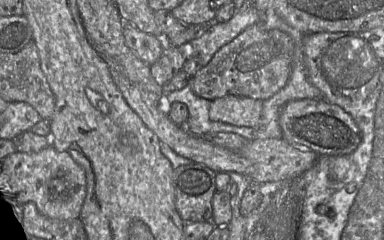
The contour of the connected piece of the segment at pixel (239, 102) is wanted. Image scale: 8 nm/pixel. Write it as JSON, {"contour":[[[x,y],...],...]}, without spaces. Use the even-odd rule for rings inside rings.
{"contour":[[[224,96],[211,101],[209,118],[226,124],[255,127],[261,118],[263,101],[242,96]]]}

